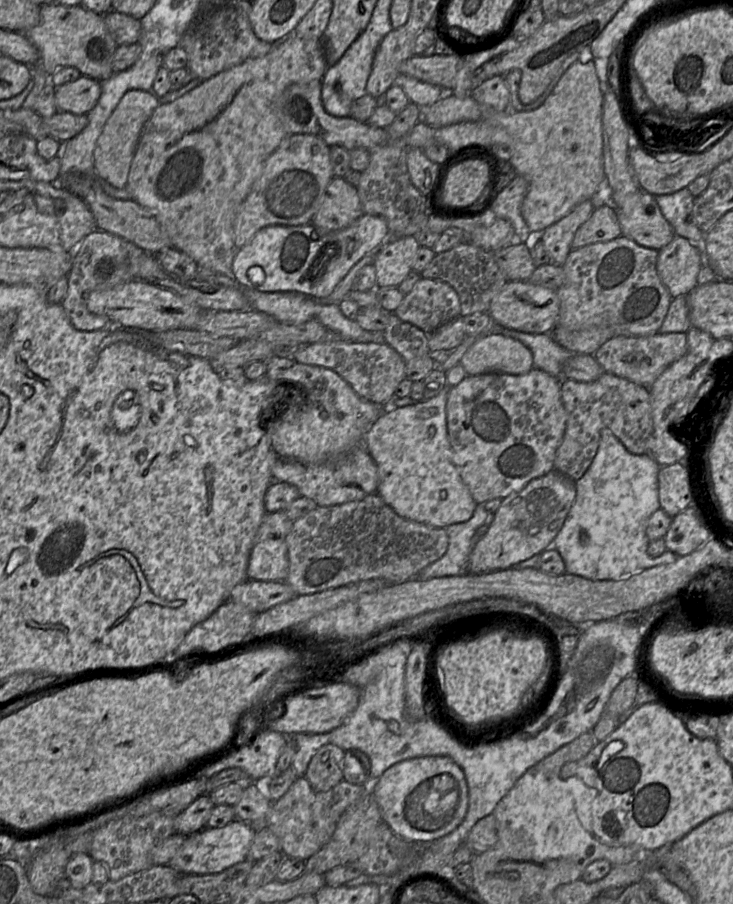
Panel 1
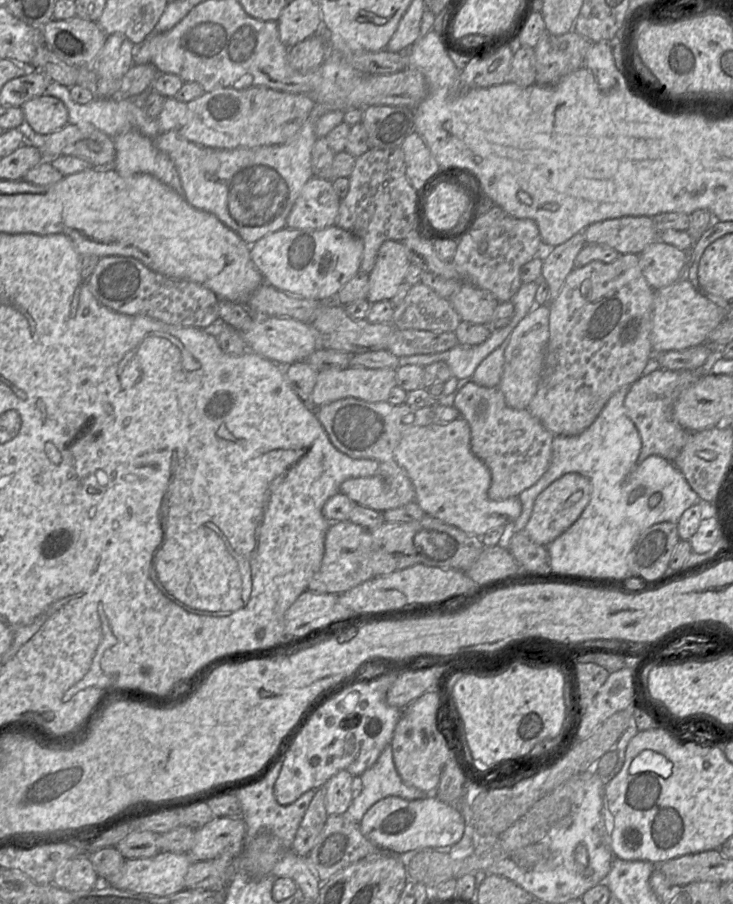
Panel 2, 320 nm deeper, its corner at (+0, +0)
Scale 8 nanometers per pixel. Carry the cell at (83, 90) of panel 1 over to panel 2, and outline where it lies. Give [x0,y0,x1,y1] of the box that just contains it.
[22,94,68,145]

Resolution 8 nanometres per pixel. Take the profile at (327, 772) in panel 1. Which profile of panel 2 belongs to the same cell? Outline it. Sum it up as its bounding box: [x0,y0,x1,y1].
[325,770,353,815]

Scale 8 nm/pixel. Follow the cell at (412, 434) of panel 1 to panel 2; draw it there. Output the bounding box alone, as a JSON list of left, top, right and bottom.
[394,418,521,537]

